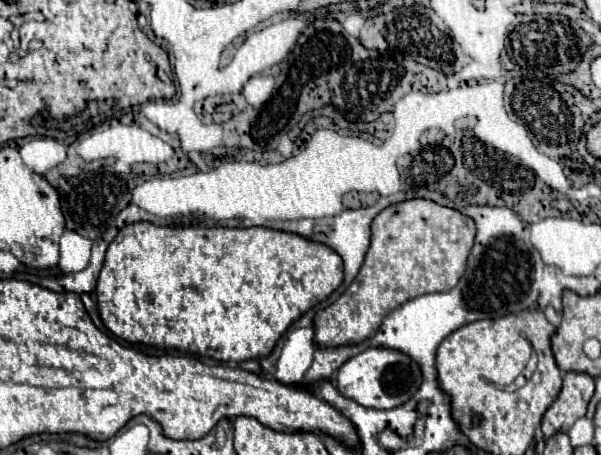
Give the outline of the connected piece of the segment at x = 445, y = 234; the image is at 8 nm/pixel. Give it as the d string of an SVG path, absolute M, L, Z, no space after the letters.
M411 199L397 205L391 205L383 209L371 225L371 247L365 255L363 267L355 281L347 287L347 291L327 309L317 311L313 329L315 329L315 345L319 347L341 347L341 345L359 345L365 339L373 337L385 319L387 313L391 313L395 307L403 305L409 299L415 299L419 295L427 293L441 293L449 291L457 285L461 275L465 273L465 261L469 257L469 249L473 247L475 237L475 225L473 219L461 215L455 209L441 207L429 199Z

